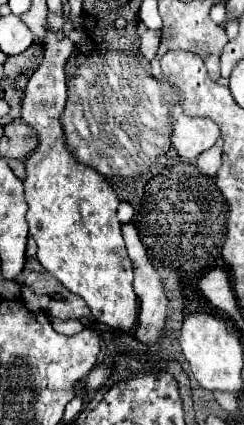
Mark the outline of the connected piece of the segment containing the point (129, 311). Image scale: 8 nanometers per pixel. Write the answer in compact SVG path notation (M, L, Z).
M47 33L43 63L25 89L21 117L39 135L39 147L25 165L29 235L37 241L41 265L69 291L83 297L99 323L129 333L137 323L137 295L133 291L133 267L117 219L119 199L97 171L73 159L59 123L67 99L65 63L71 51L73 43L67 37Z

